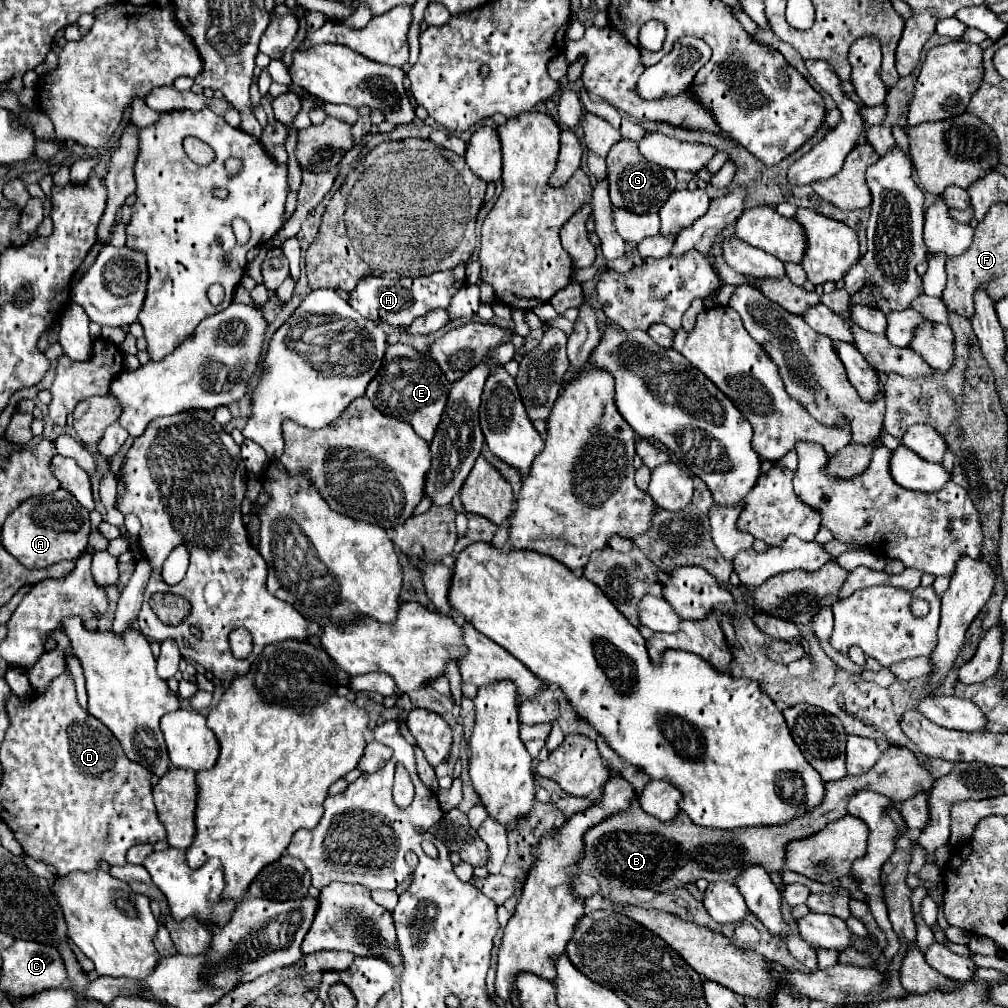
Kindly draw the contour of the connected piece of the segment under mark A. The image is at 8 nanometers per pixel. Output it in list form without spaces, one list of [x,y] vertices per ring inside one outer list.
[[[59,488],[49,496],[29,498],[15,512],[11,512],[3,524],[1,542],[5,550],[25,568],[49,568],[63,560],[77,560],[87,548],[89,534],[89,510],[81,508],[81,504],[77,504],[69,492]]]

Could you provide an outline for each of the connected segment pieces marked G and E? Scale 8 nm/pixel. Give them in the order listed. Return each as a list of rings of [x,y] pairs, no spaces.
[[[619,140],[607,154],[607,182],[609,182],[609,198],[617,208],[625,208],[635,214],[659,212],[659,208],[667,202],[671,192],[675,190],[675,172],[659,168],[657,164],[645,160],[641,156],[635,140]]]
[[[409,344],[387,346],[381,372],[377,372],[377,376],[373,378],[365,392],[365,396],[373,402],[373,406],[381,414],[409,422],[417,436],[421,436],[425,442],[433,440],[435,428],[441,420],[441,412],[447,402],[447,394],[449,382],[445,380],[437,364],[433,364],[433,360],[427,354],[421,356],[421,352],[417,352]]]

